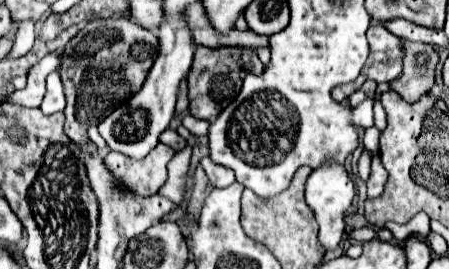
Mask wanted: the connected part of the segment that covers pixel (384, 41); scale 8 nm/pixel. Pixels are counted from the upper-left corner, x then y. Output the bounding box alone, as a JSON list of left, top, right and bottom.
[331,23,403,101]

